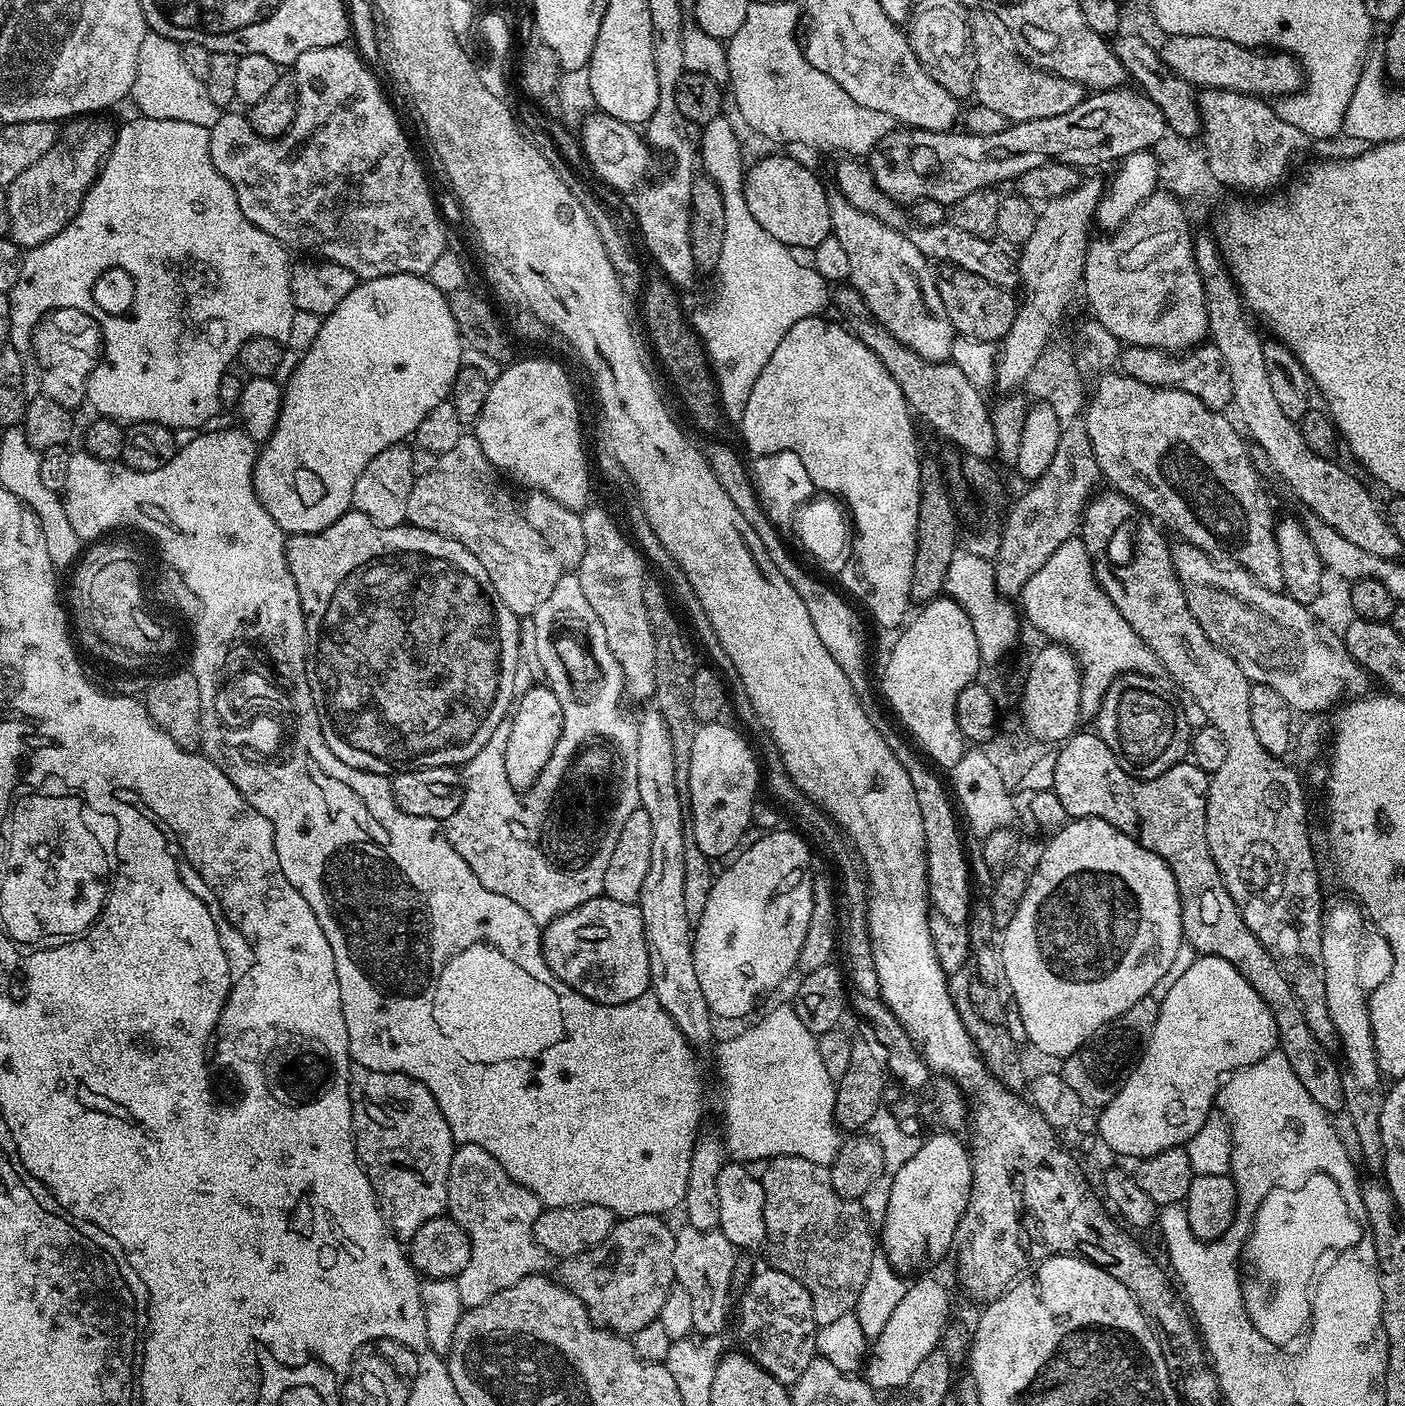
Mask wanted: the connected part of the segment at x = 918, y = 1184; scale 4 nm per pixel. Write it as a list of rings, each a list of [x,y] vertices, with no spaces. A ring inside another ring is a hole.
[[[939,1130],[921,1143],[919,1150],[894,1174],[886,1218],[878,1232],[882,1254],[895,1272],[923,1273],[953,1247],[958,1222],[972,1189],[972,1158],[959,1135]]]

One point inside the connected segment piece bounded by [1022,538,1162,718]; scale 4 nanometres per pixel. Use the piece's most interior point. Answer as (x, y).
(1065, 600)

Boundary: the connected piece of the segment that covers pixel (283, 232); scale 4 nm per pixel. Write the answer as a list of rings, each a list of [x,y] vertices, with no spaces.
[[[335,44],[306,50],[294,65],[300,105],[285,136],[267,140],[253,130],[247,115],[228,110],[208,129],[210,158],[218,174],[230,182],[242,214],[258,230],[266,230],[266,234],[289,249],[301,248],[308,252],[304,254],[338,262],[338,266],[346,266],[361,281],[394,274],[424,276],[434,266],[438,254],[449,247],[448,232],[436,209],[424,168],[412,153],[395,110],[388,105],[379,82],[367,67],[352,46]]]

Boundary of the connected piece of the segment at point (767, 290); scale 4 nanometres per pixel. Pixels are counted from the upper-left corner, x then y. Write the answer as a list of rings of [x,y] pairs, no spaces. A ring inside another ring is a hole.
[[[722,114],[718,118],[714,118],[711,120],[710,123],[703,125],[699,129],[700,132],[700,144],[698,140],[698,160],[700,163],[700,160],[702,163],[704,163],[704,168],[702,168],[703,175],[709,176],[710,179],[718,186],[718,190],[722,190],[722,207],[726,209],[726,234],[722,234],[722,258],[718,258],[718,266],[714,270],[714,276],[717,276],[720,281],[716,284],[716,297],[712,300],[712,308],[704,308],[701,310],[700,313],[697,314],[696,320],[694,316],[694,332],[697,337],[700,336],[702,339],[704,339],[704,348],[706,351],[708,351],[708,360],[710,363],[712,363],[712,372],[711,375],[714,377],[716,382],[716,395],[720,397],[720,410],[724,413],[725,417],[729,421],[732,422],[739,422],[742,418],[742,414],[746,410],[746,402],[750,402],[750,390],[754,390],[754,382],[758,382],[758,374],[762,374],[762,366],[766,366],[766,362],[770,362],[771,356],[774,355],[774,350],[778,346],[778,342],[782,342],[782,338],[786,338],[786,330],[790,330],[790,326],[794,326],[794,322],[798,322],[802,318],[810,318],[811,316],[818,316],[821,315],[825,310],[824,307],[829,307],[830,304],[830,284],[829,281],[826,281],[822,278],[822,274],[818,274],[815,270],[815,268],[809,266],[807,263],[804,264],[802,261],[799,260],[797,253],[793,251],[793,249],[789,248],[787,244],[783,244],[782,242],[778,242],[778,238],[774,238],[774,234],[766,234],[766,230],[762,230],[762,226],[758,226],[758,222],[756,219],[754,219],[754,214],[750,214],[750,206],[746,206],[746,194],[744,193],[744,174],[746,171],[746,163],[744,164],[744,148],[742,145],[740,145],[740,136],[738,133],[736,133],[736,128],[734,125],[731,124],[730,121],[727,120],[727,115]]]

